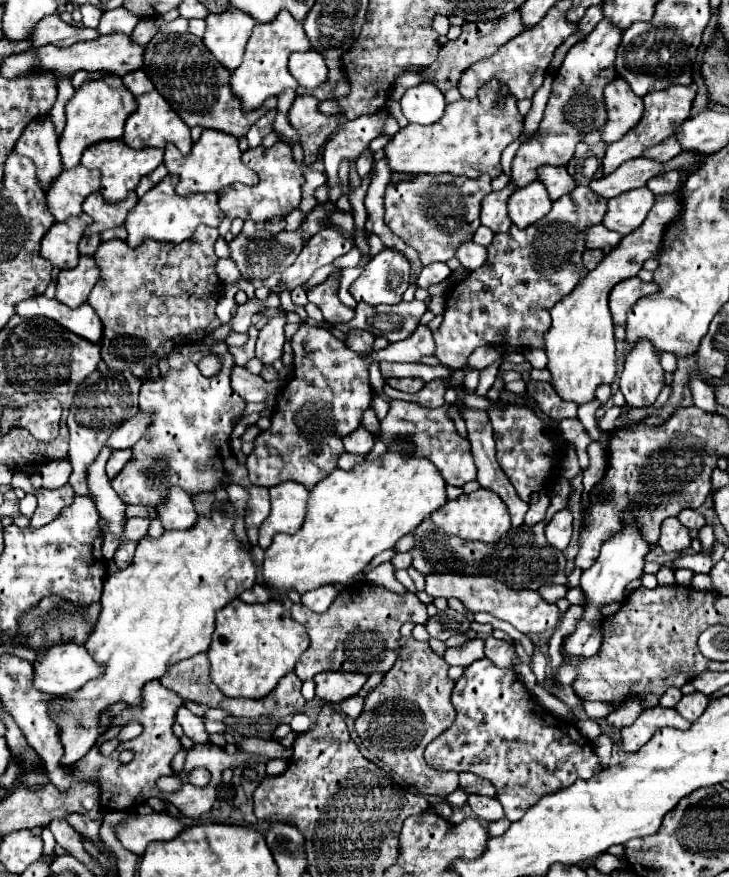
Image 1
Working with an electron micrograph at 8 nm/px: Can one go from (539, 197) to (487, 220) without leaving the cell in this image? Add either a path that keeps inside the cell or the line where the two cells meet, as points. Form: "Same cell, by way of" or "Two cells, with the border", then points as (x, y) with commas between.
Two cells, with the border (512, 224), (512, 220), (509, 218), (509, 213), (507, 210), (507, 202), (509, 201), (509, 198), (511, 197), (511, 194), (513, 194), (514, 190)

